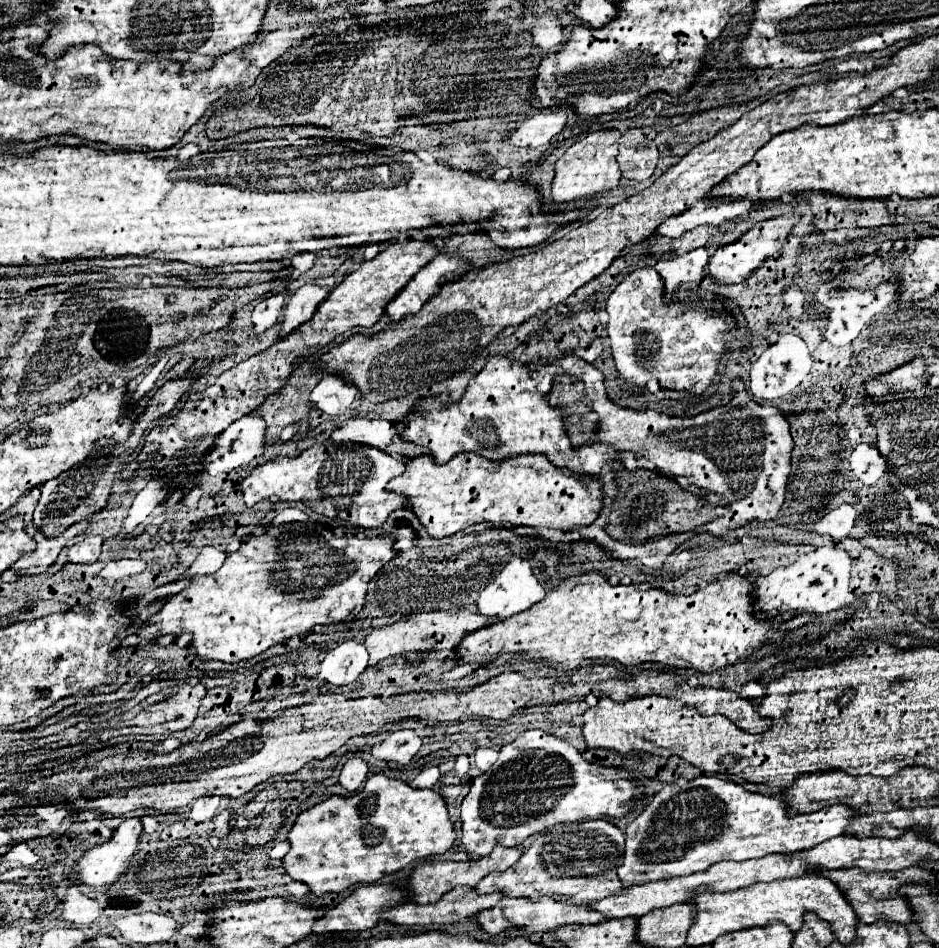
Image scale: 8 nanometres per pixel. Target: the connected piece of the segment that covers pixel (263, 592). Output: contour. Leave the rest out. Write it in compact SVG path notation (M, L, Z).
M292 523L292 525L268 525L266 527L266 533L260 535L260 537L252 537L248 543L242 543L242 547L236 551L236 553L230 553L224 561L224 565L214 573L214 575L196 575L192 577L192 585L184 591L180 591L178 595L172 595L170 601L162 607L162 611L158 611L148 623L146 627L140 629L140 633L136 635L130 635L126 637L120 646L129 647L144 645L148 641L158 639L162 635L174 635L174 637L180 637L184 633L190 633L194 639L192 639L192 651L200 657L200 659L216 659L216 661L224 661L224 663L236 663L236 661L246 661L246 659L252 659L256 655L260 655L262 651L266 651L268 647L272 645L278 645L278 643L284 643L288 641L290 637L294 635L304 635L304 633L310 633L314 629L314 625L330 625L330 623L340 623L340 621L352 621L356 619L356 615L360 613L362 605L364 605L364 597L366 597L366 585L370 583L370 579L390 561L394 559L398 553L394 551L394 543L396 539L394 537L374 537L374 539L362 539L362 537L356 537L356 535L350 535L350 537L336 537L330 529L326 529L322 523Z

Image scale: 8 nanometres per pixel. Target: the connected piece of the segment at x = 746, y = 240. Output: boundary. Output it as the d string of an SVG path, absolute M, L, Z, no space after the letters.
M788 213L776 219L768 219L758 223L754 229L750 229L746 235L742 235L740 241L732 243L732 245L724 245L718 247L716 253L710 259L710 275L720 281L720 283L742 283L744 279L748 279L748 275L760 267L766 259L770 259L784 243L784 239L790 235L790 229L800 221L798 213Z

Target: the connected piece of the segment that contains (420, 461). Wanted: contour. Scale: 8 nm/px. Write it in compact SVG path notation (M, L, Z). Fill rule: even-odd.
M458 453L444 465L434 463L430 455L418 455L406 461L406 471L392 479L386 489L404 495L428 535L436 539L484 521L572 531L592 525L604 505L598 477L556 467L542 453L510 455L502 461L488 461L476 453Z

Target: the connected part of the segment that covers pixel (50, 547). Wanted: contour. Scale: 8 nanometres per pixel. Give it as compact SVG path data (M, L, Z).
M90 521L84 523L76 523L76 527L70 527L68 531L64 531L64 535L58 535L56 539L44 539L44 535L40 535L40 531L36 533L36 551L30 555L24 555L22 559L18 559L12 567L12 571L18 577L30 577L30 575L38 575L38 573L46 573L50 565L56 563L60 551L66 547L66 543L70 539L74 539L76 535L84 533L86 527L90 525Z

